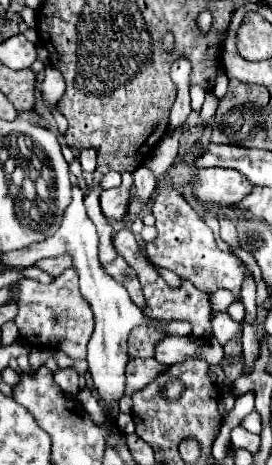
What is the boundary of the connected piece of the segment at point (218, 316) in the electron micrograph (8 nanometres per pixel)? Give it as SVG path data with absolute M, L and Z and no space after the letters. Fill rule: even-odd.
M216 311L212 315L212 335L218 339L220 345L226 345L232 337L242 333L242 323L234 321L228 311Z

